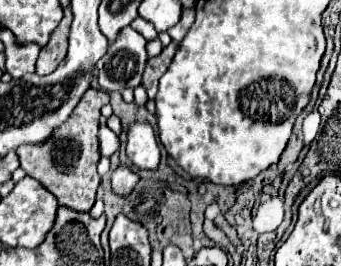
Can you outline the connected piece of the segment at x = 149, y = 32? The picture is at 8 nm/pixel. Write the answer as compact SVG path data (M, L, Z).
M138 16L131 24L130 26L136 30L144 39L147 41L152 40L154 38L158 37L158 33L154 27L152 27L152 23L146 21L145 19L142 19L140 16Z

